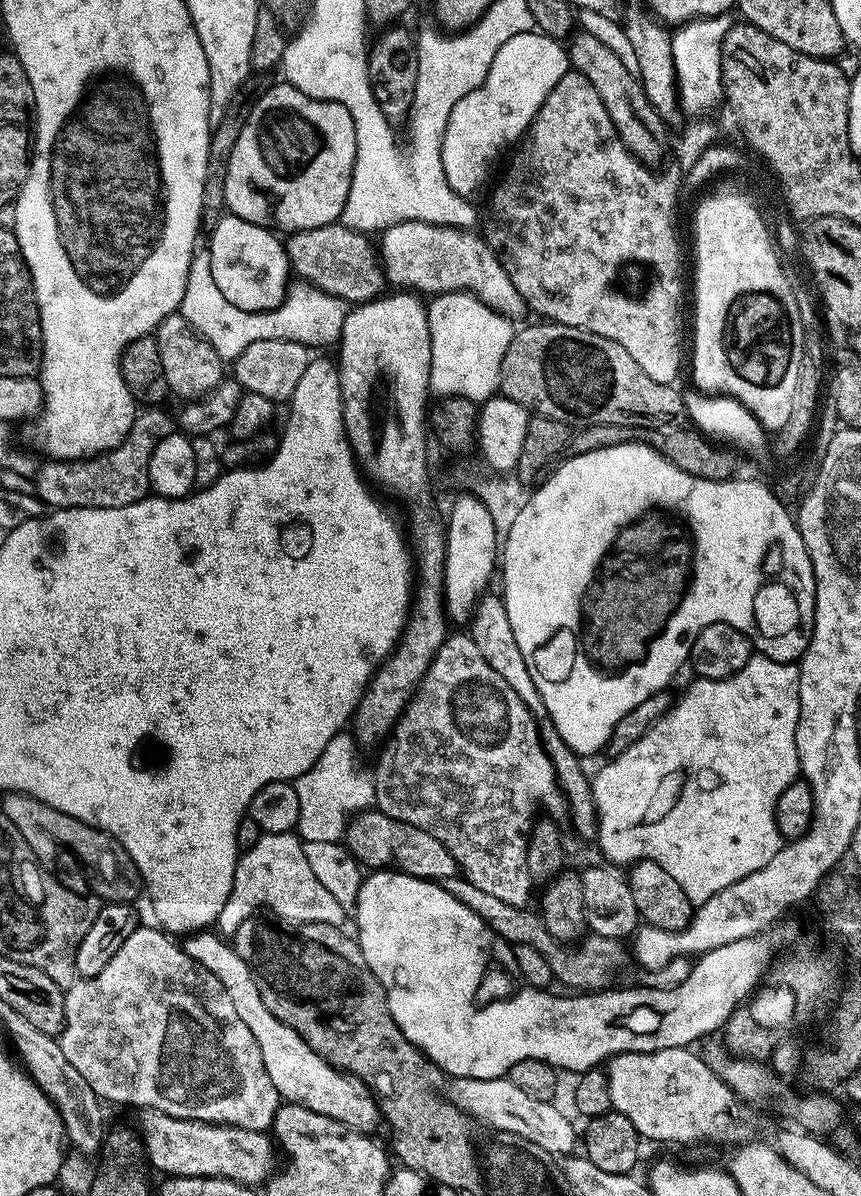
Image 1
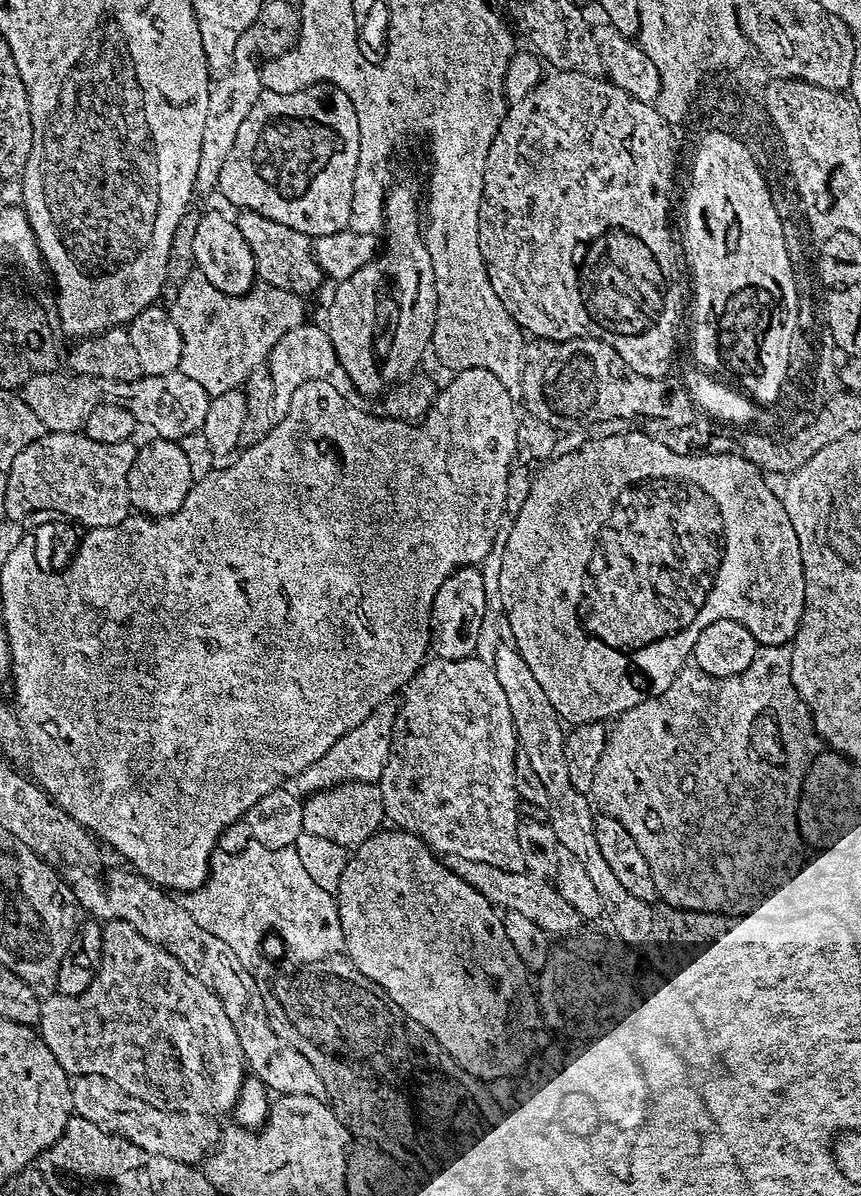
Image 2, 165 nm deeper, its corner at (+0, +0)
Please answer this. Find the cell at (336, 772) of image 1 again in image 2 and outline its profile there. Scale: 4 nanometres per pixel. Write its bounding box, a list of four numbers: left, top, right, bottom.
[303,781,385,850]

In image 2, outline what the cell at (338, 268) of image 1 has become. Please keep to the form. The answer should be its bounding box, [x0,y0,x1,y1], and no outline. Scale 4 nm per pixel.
[236,210,324,298]

